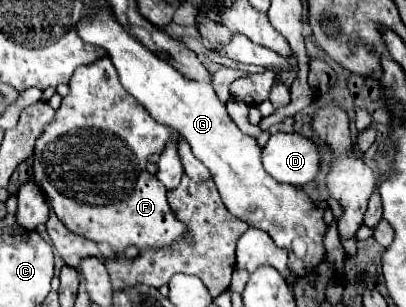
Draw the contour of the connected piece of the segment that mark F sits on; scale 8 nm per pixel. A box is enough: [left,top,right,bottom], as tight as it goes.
[33,57,185,255]

